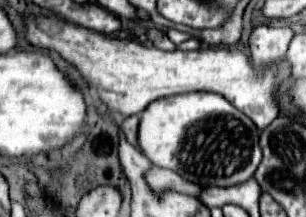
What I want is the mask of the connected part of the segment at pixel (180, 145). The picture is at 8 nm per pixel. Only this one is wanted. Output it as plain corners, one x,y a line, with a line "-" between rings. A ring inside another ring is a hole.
188,92
152,102
142,112
138,142
144,156
198,186
234,186
250,180
262,160
256,124
216,92

